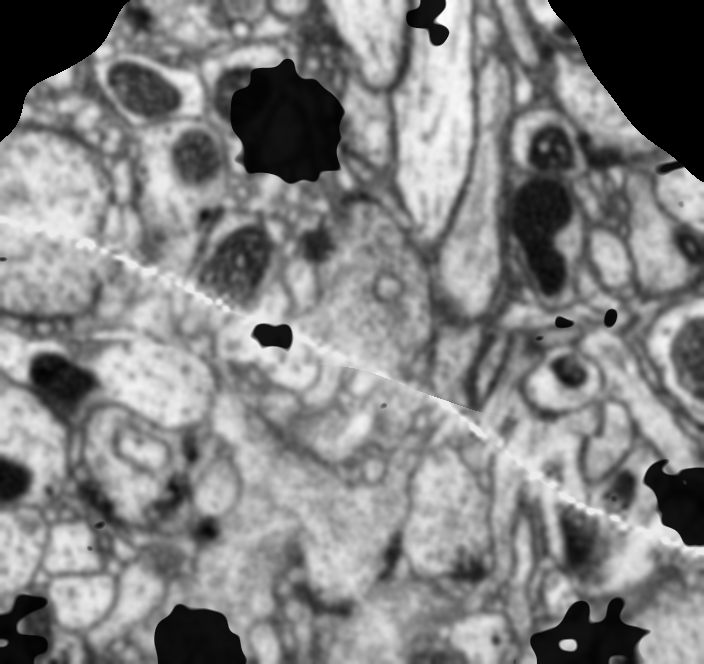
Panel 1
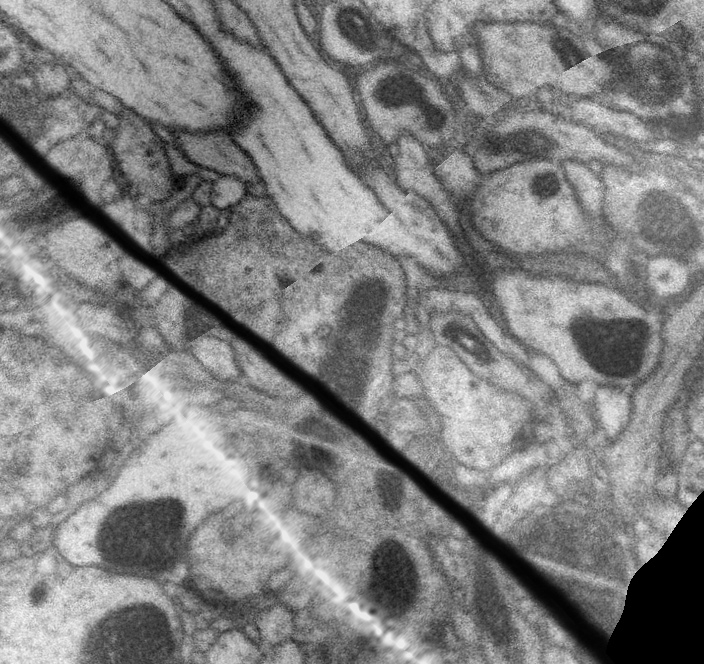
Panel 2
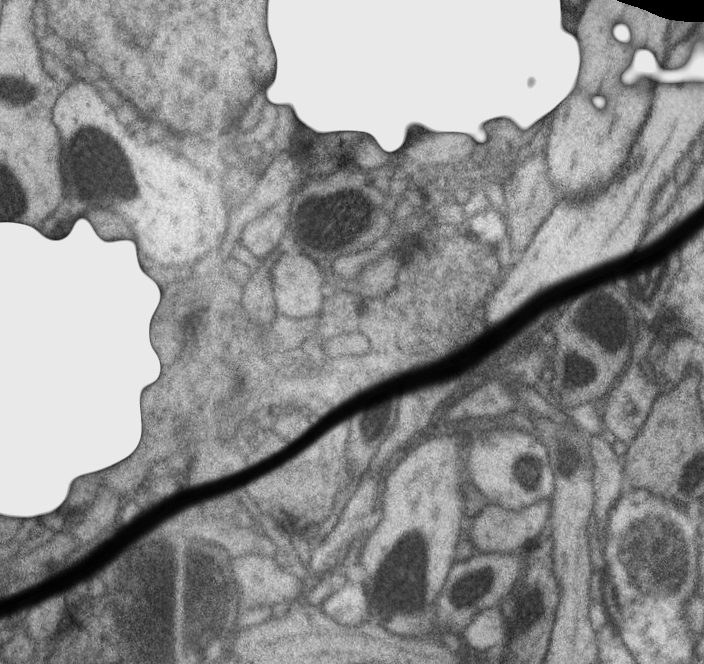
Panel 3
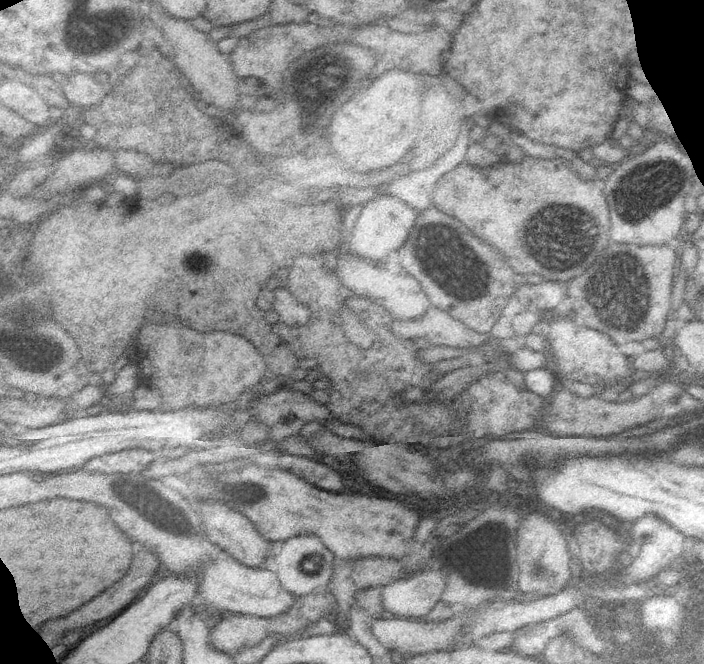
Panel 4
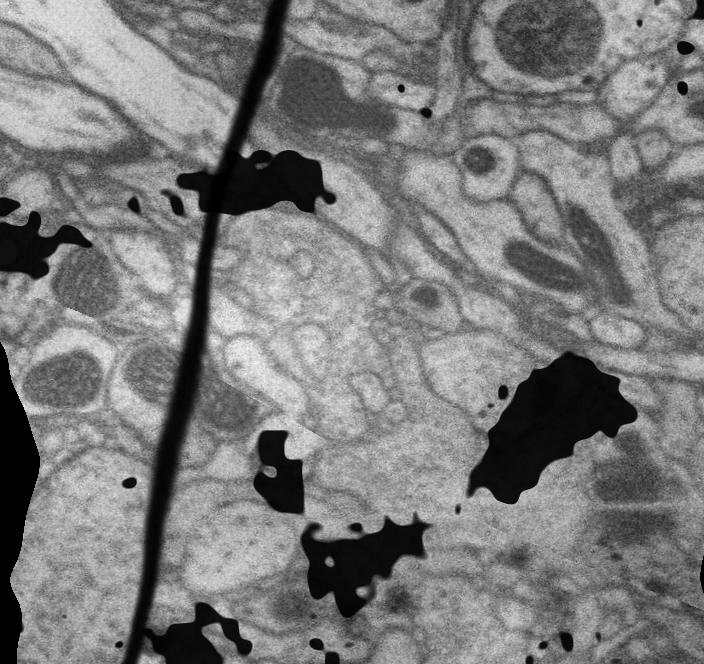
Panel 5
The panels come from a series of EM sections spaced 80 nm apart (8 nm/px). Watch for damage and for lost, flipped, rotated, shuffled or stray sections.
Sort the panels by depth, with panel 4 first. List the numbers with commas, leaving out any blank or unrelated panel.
4, 5, 1, 3, 2

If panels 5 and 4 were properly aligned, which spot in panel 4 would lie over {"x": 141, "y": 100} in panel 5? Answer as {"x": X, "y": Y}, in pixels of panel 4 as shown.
{"x": 680, "y": 482}

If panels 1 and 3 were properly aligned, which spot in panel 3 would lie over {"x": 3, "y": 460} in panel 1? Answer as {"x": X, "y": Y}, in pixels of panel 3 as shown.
{"x": 1, "y": 180}

